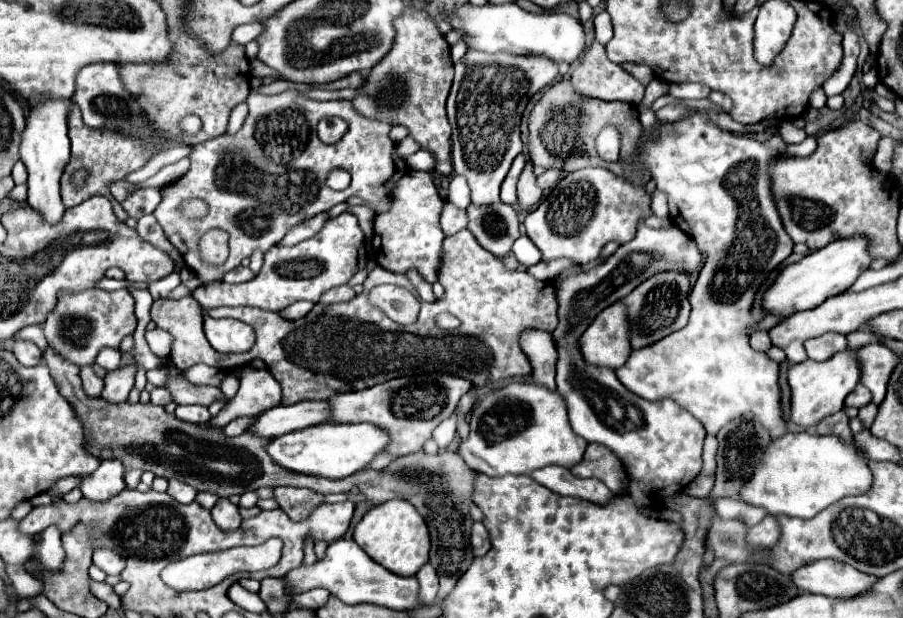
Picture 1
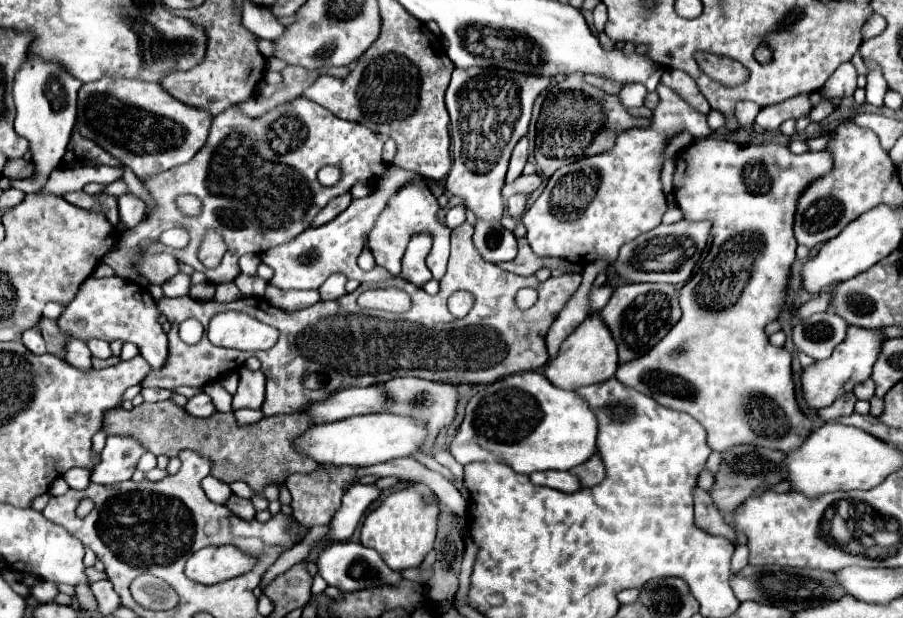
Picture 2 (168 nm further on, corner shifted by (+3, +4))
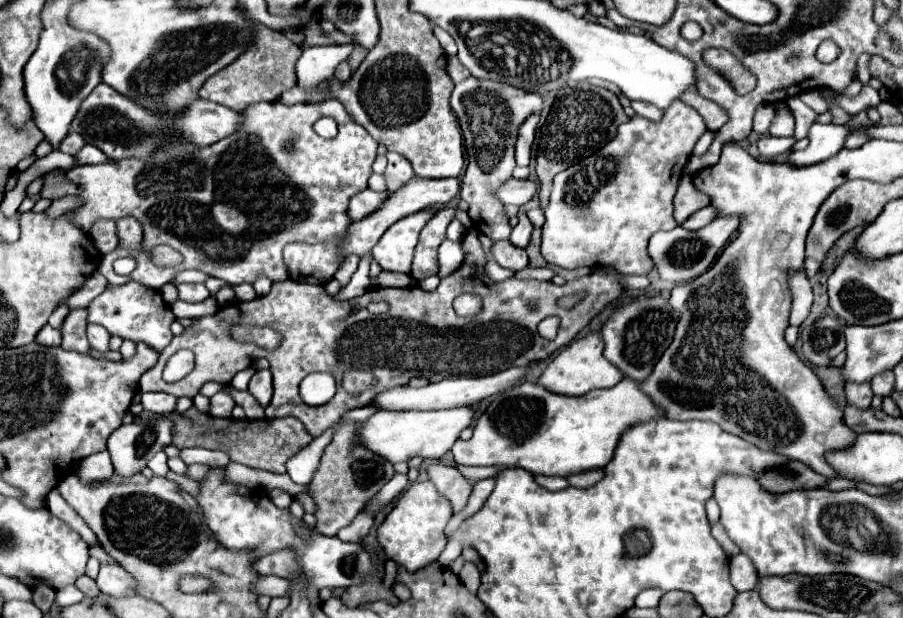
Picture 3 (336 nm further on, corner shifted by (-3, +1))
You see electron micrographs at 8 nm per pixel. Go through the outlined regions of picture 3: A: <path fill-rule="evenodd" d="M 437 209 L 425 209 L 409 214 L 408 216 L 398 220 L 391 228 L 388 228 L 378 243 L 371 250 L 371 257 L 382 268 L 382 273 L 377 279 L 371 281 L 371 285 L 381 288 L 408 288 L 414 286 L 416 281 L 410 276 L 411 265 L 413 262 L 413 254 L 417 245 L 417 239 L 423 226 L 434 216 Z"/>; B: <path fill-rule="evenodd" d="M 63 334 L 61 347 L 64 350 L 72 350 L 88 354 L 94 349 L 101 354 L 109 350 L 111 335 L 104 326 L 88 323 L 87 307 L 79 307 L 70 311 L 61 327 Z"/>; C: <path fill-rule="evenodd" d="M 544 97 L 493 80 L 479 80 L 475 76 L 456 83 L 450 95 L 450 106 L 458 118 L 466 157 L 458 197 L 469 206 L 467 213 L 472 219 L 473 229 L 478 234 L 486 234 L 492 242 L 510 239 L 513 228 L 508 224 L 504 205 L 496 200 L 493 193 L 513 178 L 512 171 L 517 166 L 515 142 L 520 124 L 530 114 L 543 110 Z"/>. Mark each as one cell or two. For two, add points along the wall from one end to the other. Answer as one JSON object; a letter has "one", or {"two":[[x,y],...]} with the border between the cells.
{"A":{"two":[[382,271],[400,271],[409,275]]},"B":{"two":[[89,323],[85,327],[85,331],[90,349]]},"C":"one"}

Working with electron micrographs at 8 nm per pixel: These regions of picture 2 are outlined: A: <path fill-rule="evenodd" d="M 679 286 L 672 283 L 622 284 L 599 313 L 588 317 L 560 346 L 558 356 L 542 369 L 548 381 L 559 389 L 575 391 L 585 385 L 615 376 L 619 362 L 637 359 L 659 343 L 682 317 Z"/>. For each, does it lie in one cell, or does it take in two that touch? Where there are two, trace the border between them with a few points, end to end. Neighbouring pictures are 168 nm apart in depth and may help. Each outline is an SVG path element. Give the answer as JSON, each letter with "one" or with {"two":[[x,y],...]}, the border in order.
{"A":{"two":[[599,313],[613,338],[619,361]]}}

